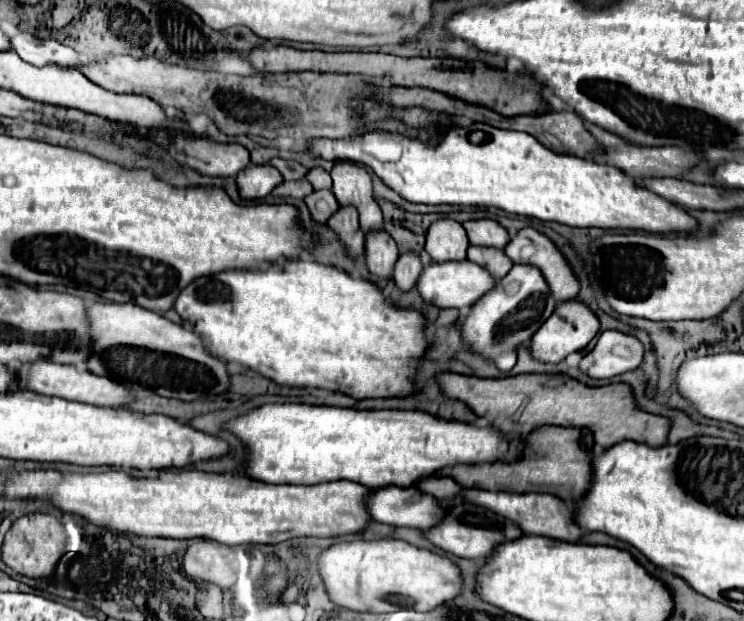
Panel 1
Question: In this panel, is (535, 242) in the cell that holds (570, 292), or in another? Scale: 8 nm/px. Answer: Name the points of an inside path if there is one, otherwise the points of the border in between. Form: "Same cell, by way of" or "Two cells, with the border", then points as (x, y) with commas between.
Same cell, by way of (558, 263)

